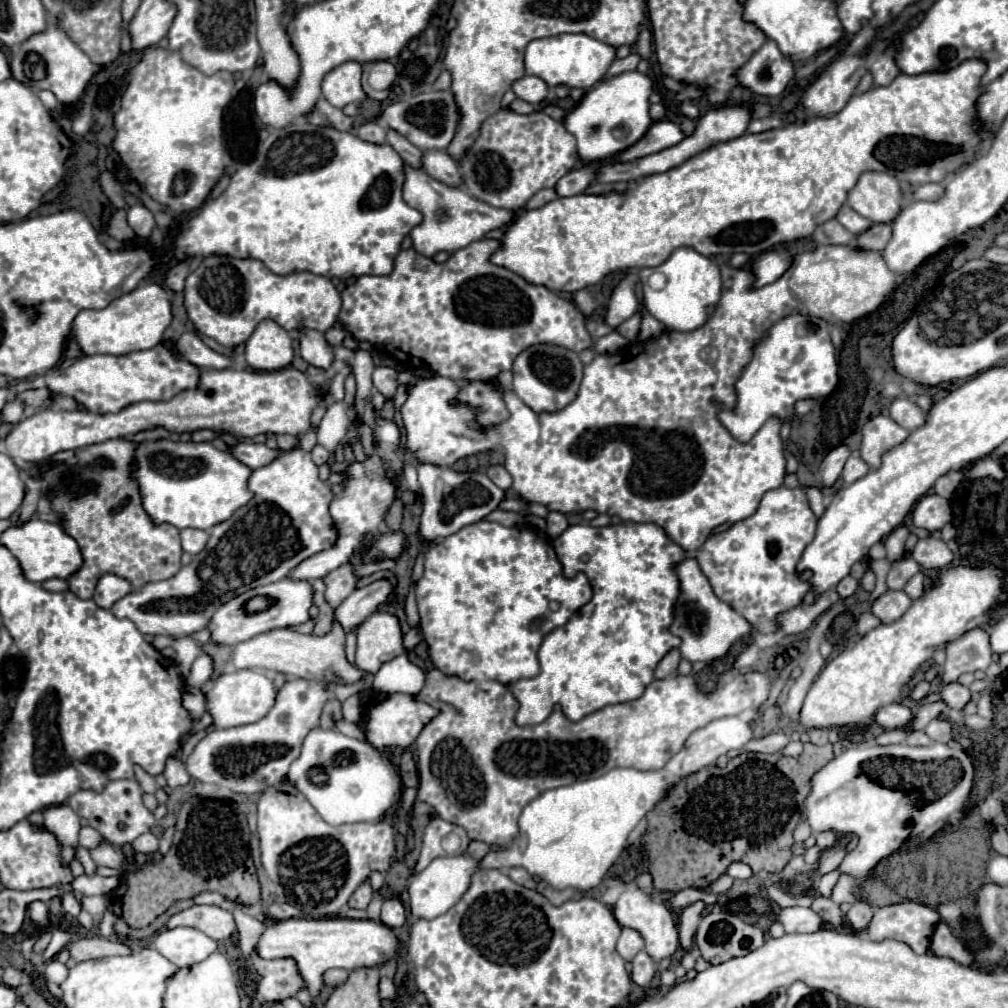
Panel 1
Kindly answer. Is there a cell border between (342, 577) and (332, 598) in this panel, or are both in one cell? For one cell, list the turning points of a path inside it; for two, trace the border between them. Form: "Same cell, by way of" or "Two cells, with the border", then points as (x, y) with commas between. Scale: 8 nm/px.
Same cell, by way of (335, 588)

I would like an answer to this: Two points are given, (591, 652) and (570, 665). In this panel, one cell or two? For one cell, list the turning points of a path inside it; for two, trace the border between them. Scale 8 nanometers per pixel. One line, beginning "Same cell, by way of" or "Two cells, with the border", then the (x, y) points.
Same cell, by way of (579, 659), (574, 667)

